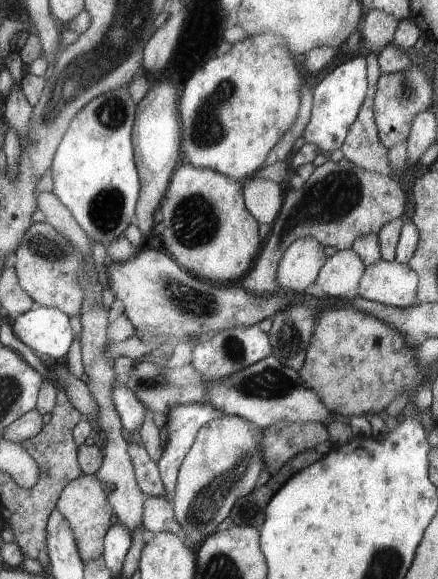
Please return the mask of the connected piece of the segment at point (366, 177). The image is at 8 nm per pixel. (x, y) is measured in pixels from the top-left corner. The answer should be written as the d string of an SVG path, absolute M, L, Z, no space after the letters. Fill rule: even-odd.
M345 159L340 163L329 160L318 166L300 190L291 189L285 194L282 209L274 220L264 249L258 254L256 265L237 284L262 296L281 291L276 282L276 266L279 266L284 250L298 238L316 238L323 246L340 251L352 249L360 236L379 235L385 225L400 218L404 212L406 198L400 187L400 181L374 171L364 171Z

